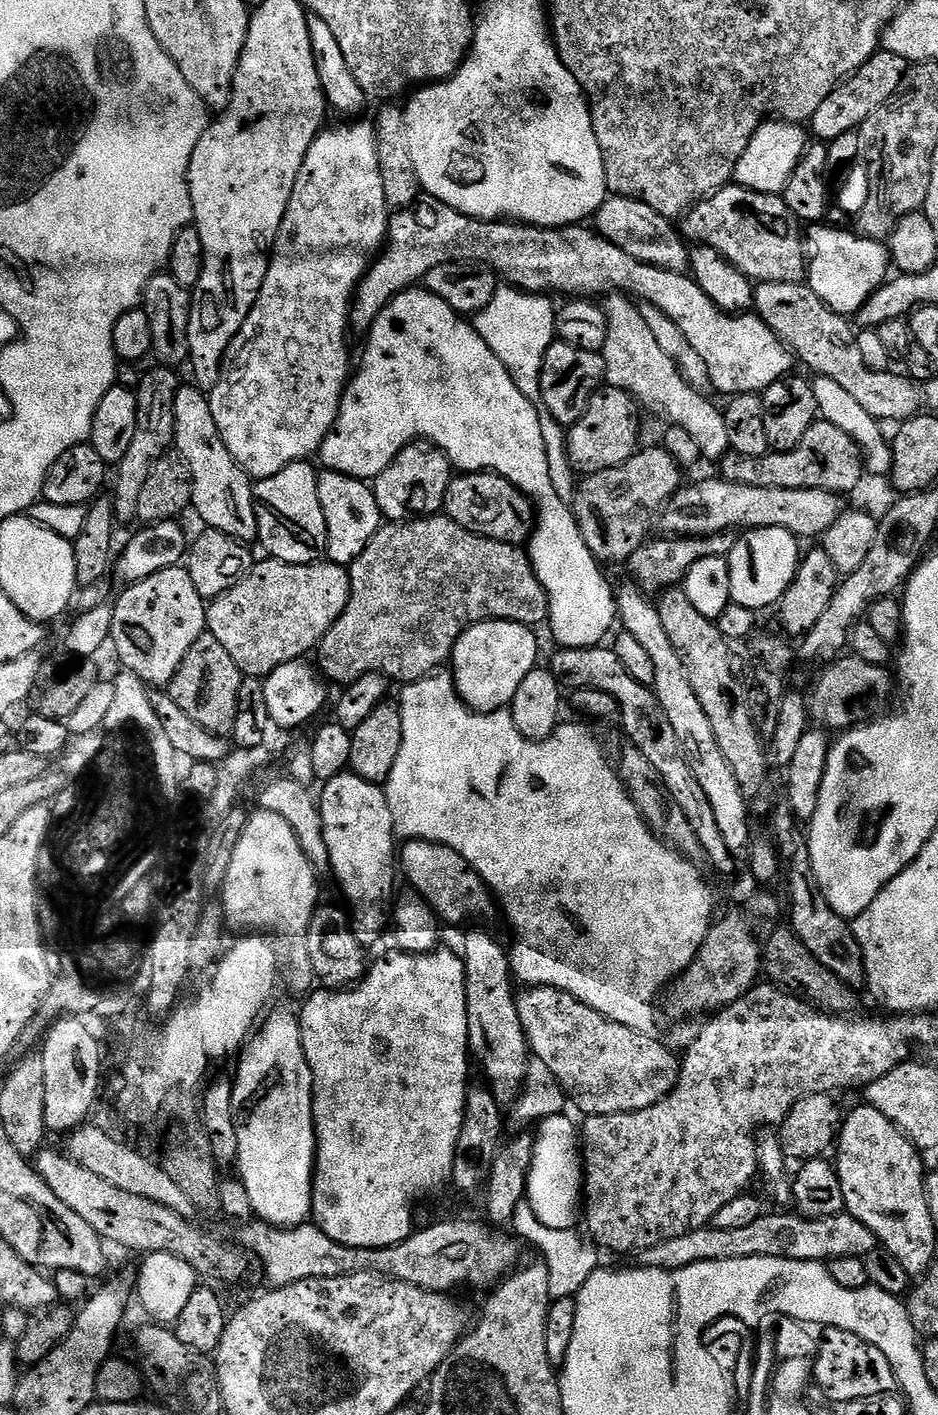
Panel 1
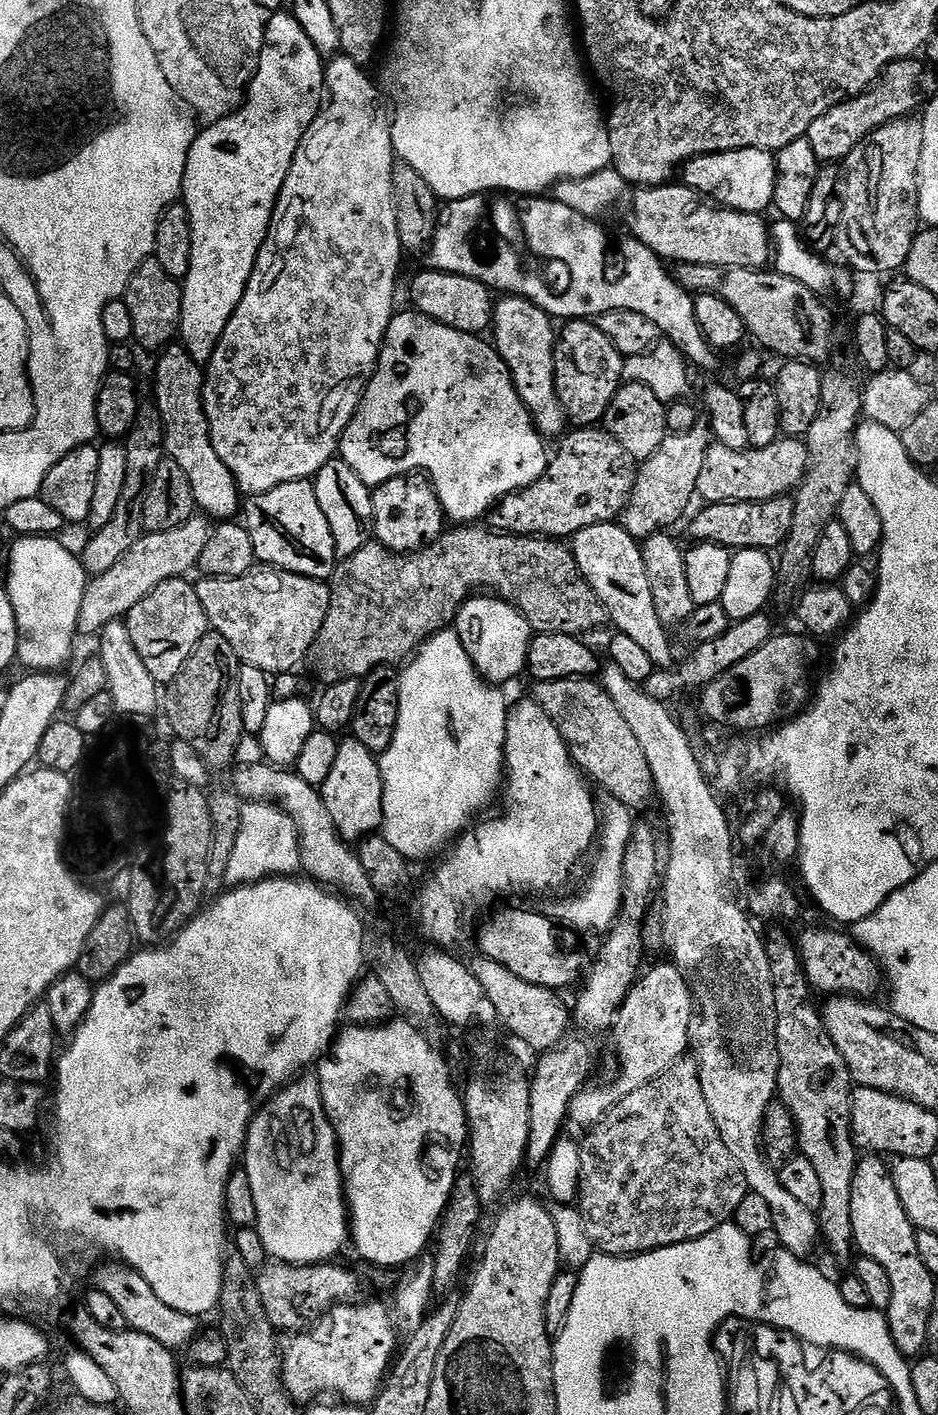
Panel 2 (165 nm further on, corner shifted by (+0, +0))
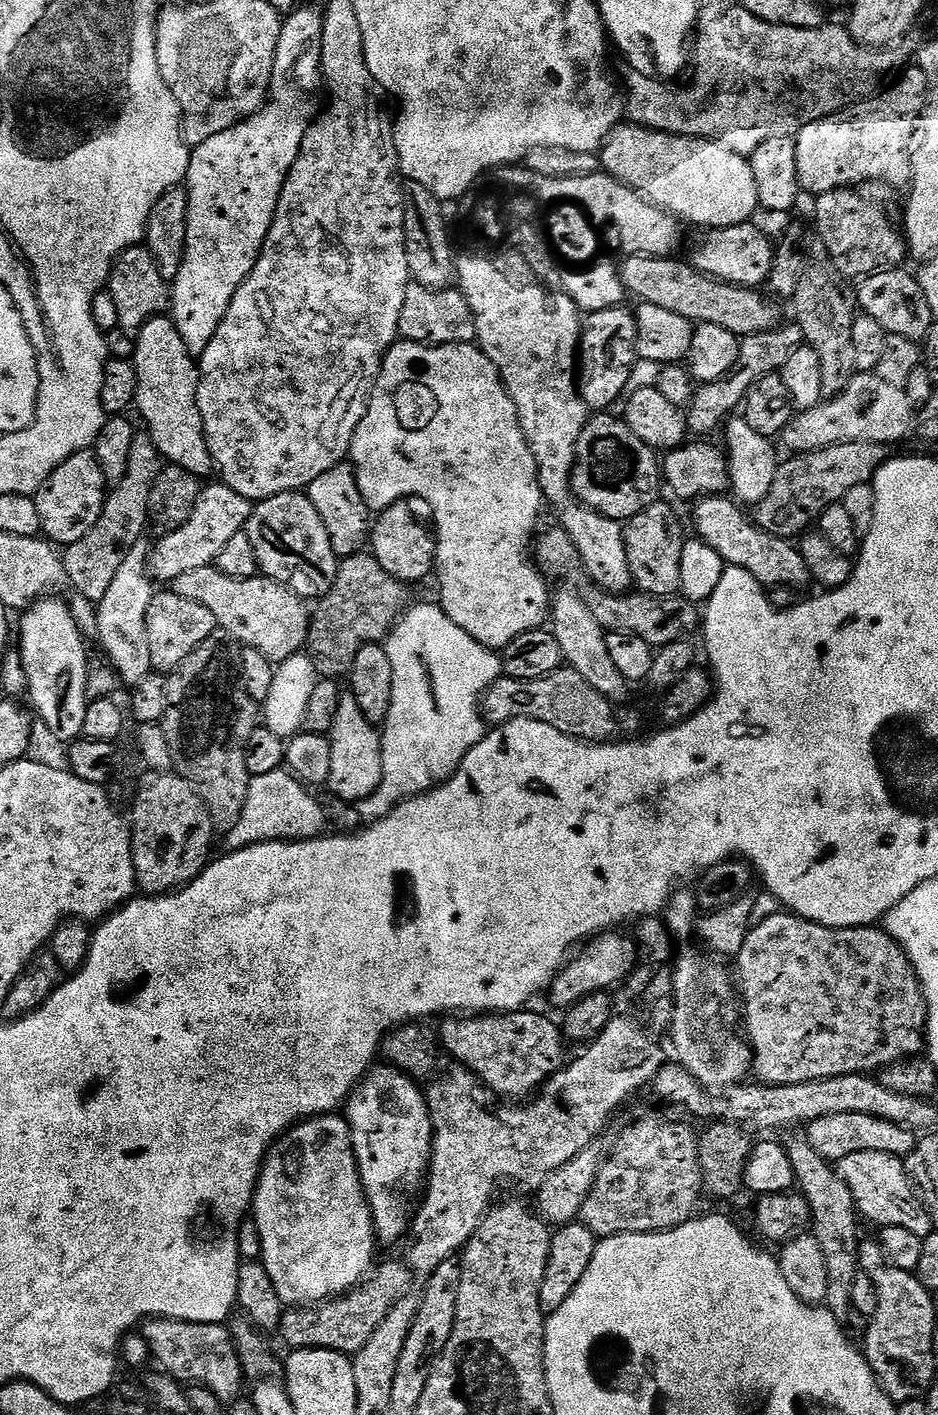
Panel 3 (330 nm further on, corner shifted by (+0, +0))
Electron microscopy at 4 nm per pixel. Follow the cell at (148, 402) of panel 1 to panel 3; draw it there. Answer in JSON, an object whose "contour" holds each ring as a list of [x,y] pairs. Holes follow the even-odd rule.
{"contour":[[[138,434],[134,442],[130,442],[130,462],[126,462],[126,474],[122,482],[107,493],[102,518],[98,518],[94,530],[90,530],[86,538],[63,549],[62,557],[68,583],[72,588],[76,587],[74,590],[77,595],[93,602],[106,598],[106,590],[110,590],[114,574],[118,574],[122,562],[126,562],[126,554],[130,554],[132,547],[145,535],[144,527],[149,527],[150,490],[158,478],[161,467],[162,457],[154,446],[152,437]]]}

